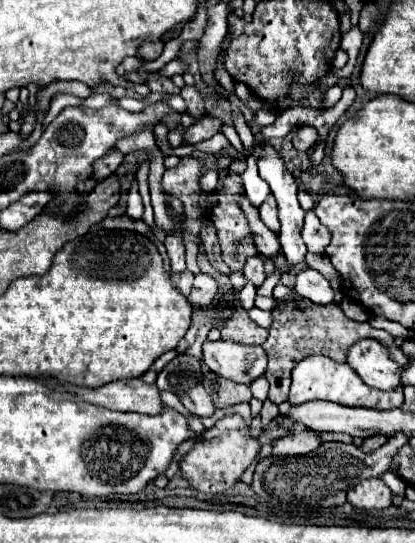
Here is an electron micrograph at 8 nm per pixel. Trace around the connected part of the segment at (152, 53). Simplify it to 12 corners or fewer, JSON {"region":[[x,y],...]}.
{"region":[[163,42],[141,46],[141,58],[155,60]]}

